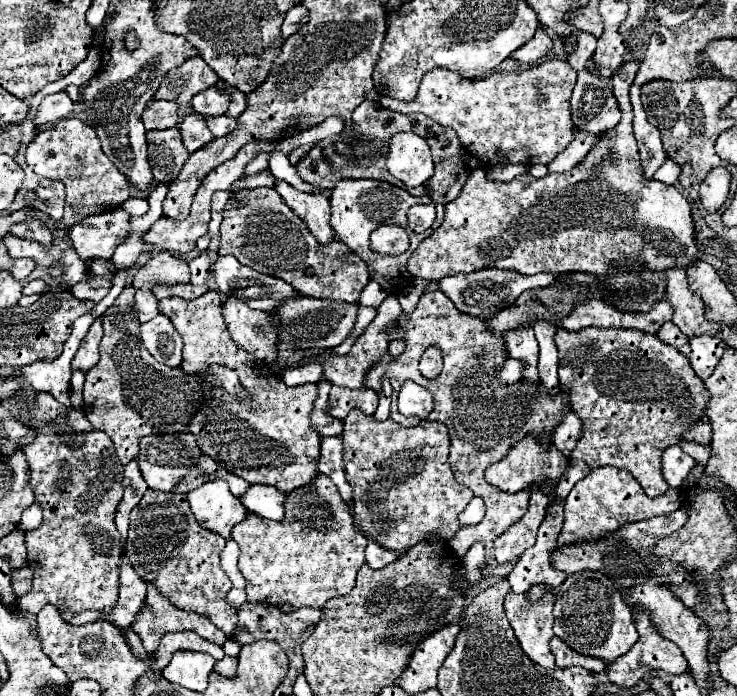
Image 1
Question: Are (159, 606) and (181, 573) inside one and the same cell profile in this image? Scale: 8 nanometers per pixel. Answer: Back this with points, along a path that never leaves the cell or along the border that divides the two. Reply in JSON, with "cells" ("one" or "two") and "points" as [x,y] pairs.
{"cells":"two","points":[[146,583],[154,584],[156,591],[166,596],[167,600],[175,608],[207,616],[213,624],[217,625],[220,631],[224,632],[228,639]]}

